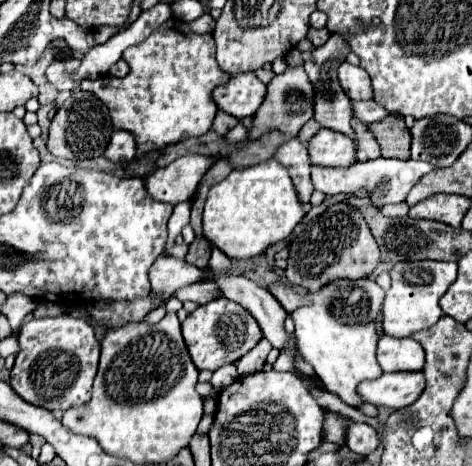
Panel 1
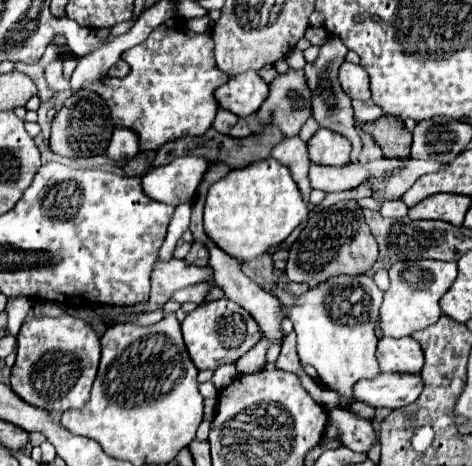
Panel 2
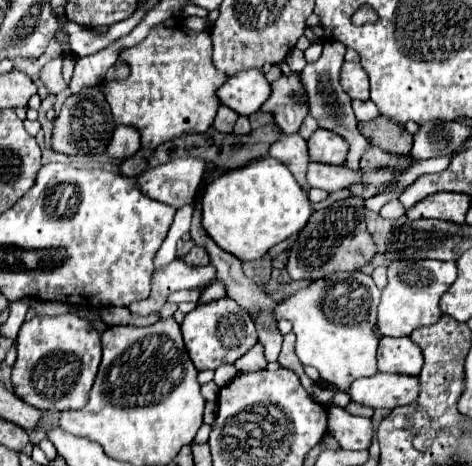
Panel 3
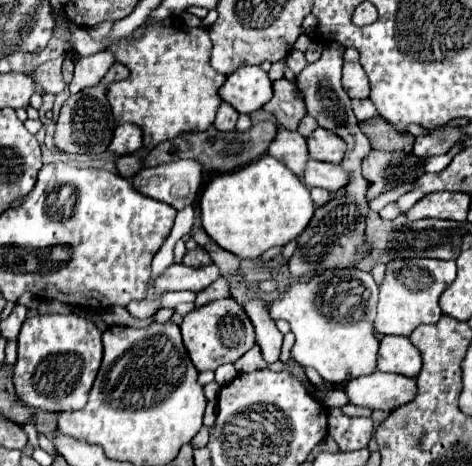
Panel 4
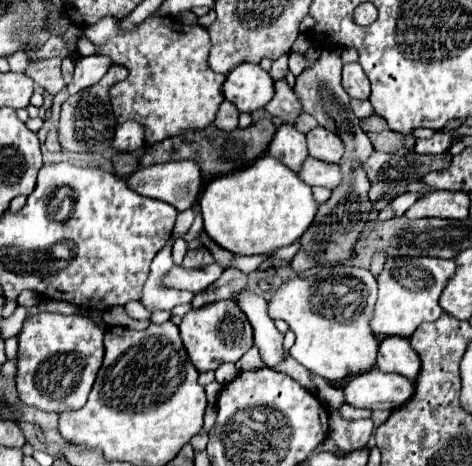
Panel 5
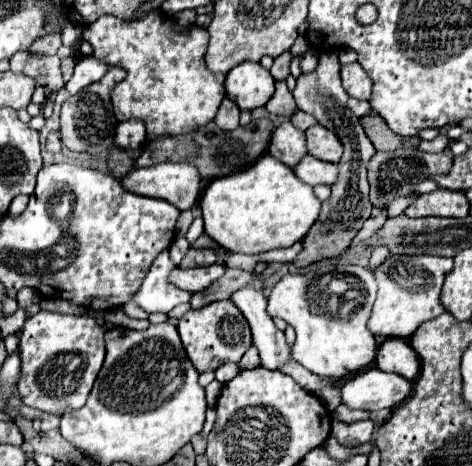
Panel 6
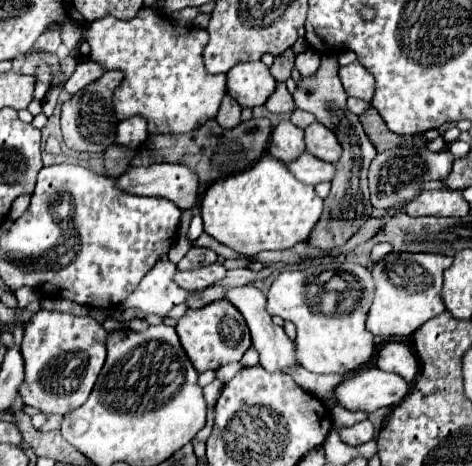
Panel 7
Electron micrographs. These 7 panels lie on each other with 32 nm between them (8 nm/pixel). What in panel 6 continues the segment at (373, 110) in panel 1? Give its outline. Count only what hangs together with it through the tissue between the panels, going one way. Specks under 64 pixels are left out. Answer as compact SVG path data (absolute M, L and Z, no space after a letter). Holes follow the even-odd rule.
M350 98L348 100L348 108L360 118L360 116L366 116L372 108L370 108L370 102L364 102L364 100L356 100L356 98Z

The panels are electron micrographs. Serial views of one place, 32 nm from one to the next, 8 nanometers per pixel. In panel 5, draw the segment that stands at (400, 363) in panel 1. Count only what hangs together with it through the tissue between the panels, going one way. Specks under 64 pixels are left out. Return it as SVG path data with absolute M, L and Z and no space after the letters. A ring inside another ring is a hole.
M384 338L378 350L378 370L396 372L414 380L420 372L420 358L416 350L410 346L408 338Z

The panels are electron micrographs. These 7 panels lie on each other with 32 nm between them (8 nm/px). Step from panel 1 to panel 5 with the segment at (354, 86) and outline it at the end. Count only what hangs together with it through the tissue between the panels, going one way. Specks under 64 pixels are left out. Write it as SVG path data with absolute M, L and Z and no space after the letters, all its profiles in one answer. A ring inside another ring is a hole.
M344 64L342 86L350 98L360 98L360 100L370 98L370 80L360 64Z

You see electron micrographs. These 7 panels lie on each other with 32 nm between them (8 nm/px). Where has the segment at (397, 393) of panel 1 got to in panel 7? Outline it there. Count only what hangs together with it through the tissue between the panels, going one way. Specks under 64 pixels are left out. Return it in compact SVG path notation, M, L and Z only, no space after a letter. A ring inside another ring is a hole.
M376 366L356 370L352 376L344 378L336 388L334 396L340 406L350 412L376 412L384 406L398 404L410 390L410 384L396 376L386 374Z

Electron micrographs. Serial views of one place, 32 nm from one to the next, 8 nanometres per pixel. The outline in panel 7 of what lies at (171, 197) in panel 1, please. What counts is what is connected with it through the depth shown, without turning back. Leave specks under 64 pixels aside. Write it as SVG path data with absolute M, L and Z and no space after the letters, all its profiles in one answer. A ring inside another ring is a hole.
M182 164L128 168L120 178L116 178L116 186L136 196L168 198L182 210L192 208L198 198L196 176L192 176L192 170Z

